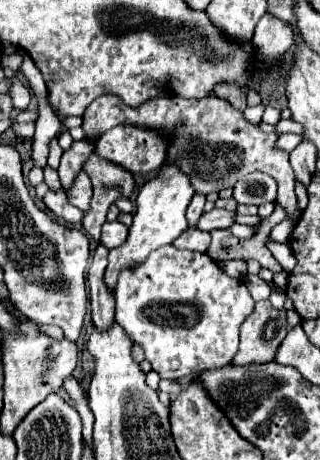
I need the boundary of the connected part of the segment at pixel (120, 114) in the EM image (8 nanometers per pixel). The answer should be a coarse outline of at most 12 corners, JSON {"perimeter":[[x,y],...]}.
{"perimeter":[[115,94],[83,114],[87,138],[117,124],[161,128],[195,192],[249,172],[297,212],[289,152],[227,100]]}

